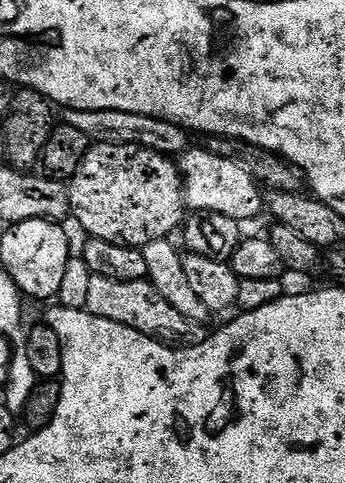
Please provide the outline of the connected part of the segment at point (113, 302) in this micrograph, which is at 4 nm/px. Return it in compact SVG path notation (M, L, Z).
M93 274L86 309L94 316L102 316L102 320L114 320L114 324L126 324L126 328L134 328L134 332L142 332L142 336L150 336L155 342L163 342L165 346L173 348L202 344L210 333L205 323L186 320L186 316L182 316L182 312L177 312L164 299L162 292L154 289L147 280L123 282Z

